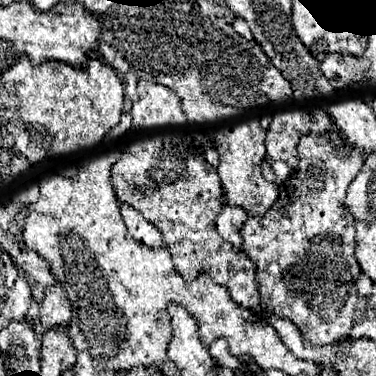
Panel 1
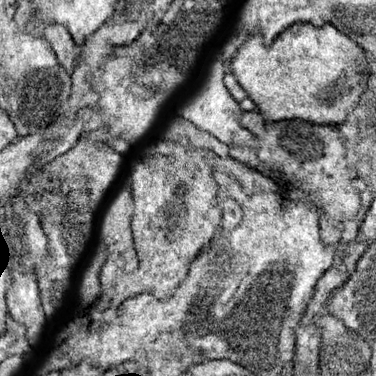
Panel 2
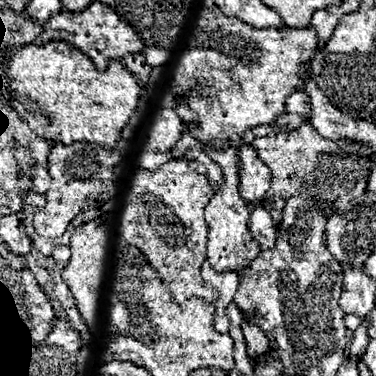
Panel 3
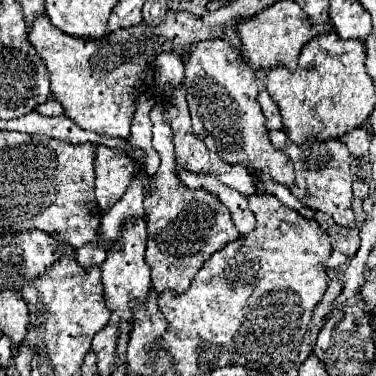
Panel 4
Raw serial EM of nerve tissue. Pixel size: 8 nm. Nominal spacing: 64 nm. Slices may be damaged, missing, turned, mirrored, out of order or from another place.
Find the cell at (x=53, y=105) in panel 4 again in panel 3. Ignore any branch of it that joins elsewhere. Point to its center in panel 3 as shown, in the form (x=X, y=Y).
(x=296, y=103)

